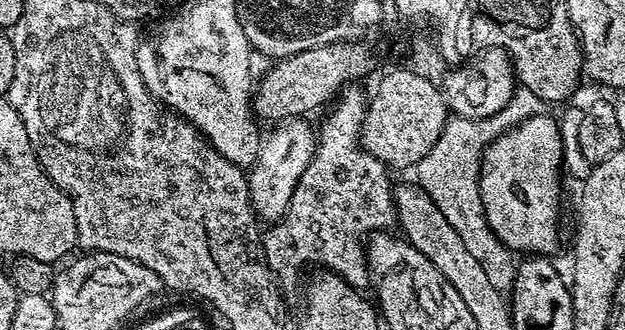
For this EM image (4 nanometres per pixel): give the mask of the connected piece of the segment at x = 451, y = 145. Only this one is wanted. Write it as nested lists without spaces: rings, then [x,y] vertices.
[[[521,87],[513,94],[510,102],[490,118],[476,121],[473,118],[450,116],[431,151],[427,151],[427,155],[423,155],[423,159],[419,159],[415,166],[416,184],[431,198],[435,207],[443,211],[443,219],[447,219],[447,223],[451,223],[451,228],[459,235],[459,239],[463,239],[463,247],[467,247],[475,263],[483,267],[491,287],[495,287],[495,291],[504,295],[513,288],[518,262],[513,250],[508,249],[489,229],[485,204],[481,201],[481,158],[485,156],[485,148],[498,135],[513,129],[528,117],[538,116],[542,109],[542,101],[531,91]]]

